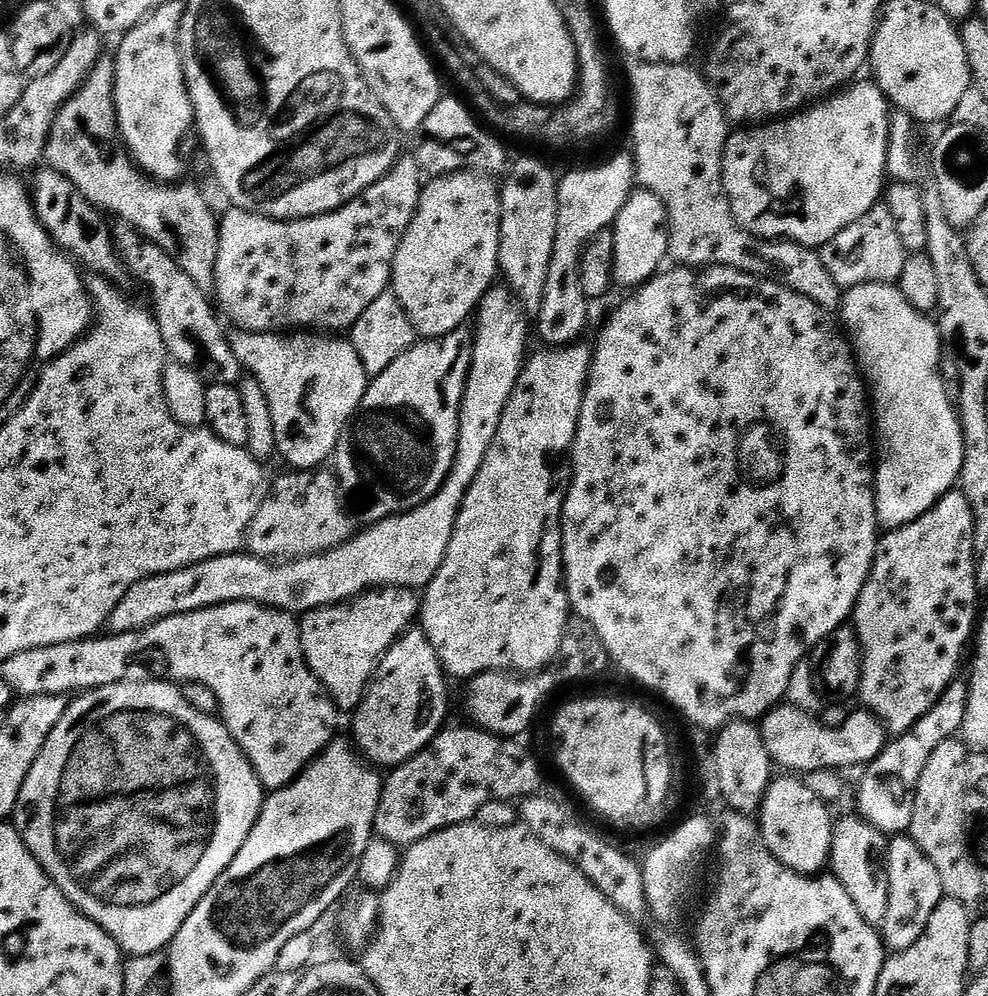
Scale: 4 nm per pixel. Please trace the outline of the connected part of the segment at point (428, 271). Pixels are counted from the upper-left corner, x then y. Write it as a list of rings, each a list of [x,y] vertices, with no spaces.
[[[465,170],[462,172],[450,172],[447,176],[437,176],[429,179],[423,185],[420,193],[420,200],[416,203],[416,212],[412,215],[412,220],[408,223],[404,235],[400,238],[400,244],[396,247],[396,253],[392,258],[392,278],[390,281],[391,295],[402,306],[402,310],[410,318],[412,327],[424,338],[435,338],[444,336],[448,332],[461,327],[465,323],[464,319],[471,317],[475,313],[480,299],[487,294],[489,288],[493,287],[497,279],[500,263],[498,262],[498,238],[500,237],[500,188],[491,175],[485,174],[479,170]]]

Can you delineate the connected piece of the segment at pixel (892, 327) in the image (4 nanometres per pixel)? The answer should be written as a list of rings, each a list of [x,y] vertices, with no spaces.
[[[895,283],[856,284],[849,292],[847,289],[843,293],[838,316],[870,389],[870,408],[874,413],[876,522],[884,530],[901,528],[929,512],[946,493],[957,487],[964,461],[960,418],[953,397],[952,400],[948,397],[944,380],[940,377],[940,329],[931,315],[906,302]]]

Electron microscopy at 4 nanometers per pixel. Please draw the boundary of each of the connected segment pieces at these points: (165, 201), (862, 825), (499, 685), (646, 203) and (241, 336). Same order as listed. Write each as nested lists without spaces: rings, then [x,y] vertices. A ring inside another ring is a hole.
[[[81,87],[56,110],[44,146],[47,167],[70,178],[90,203],[105,213],[113,212],[119,221],[131,225],[162,250],[166,250],[194,278],[198,290],[211,293],[213,264],[218,248],[218,220],[212,217],[208,200],[192,184],[157,182],[136,167],[120,139],[116,121],[116,101],[104,88]]]
[[[859,814],[844,816],[832,825],[830,868],[842,882],[846,894],[858,906],[865,925],[878,926],[883,922],[888,905],[888,878],[886,875],[886,836]]]
[[[572,618],[564,629],[564,640],[560,642],[560,655],[557,666],[549,666],[535,674],[517,678],[504,672],[479,672],[467,681],[464,692],[464,708],[473,725],[494,732],[498,736],[520,738],[520,735],[532,724],[540,700],[544,700],[560,684],[560,679],[580,680],[583,676],[596,676],[609,663],[610,657],[604,650],[604,643],[590,626],[588,620]]]
[[[639,186],[633,187],[618,210],[610,231],[614,246],[612,279],[617,285],[632,290],[661,271],[663,264],[660,263],[668,256],[668,211],[658,194]]]
[[[292,330],[287,334],[284,332],[242,332],[233,331],[230,336],[230,343],[234,350],[234,358],[238,358],[241,369],[250,371],[251,379],[257,380],[262,386],[262,390],[266,396],[268,409],[270,410],[270,418],[274,424],[274,438],[276,439],[276,451],[282,457],[285,456],[289,460],[291,467],[296,470],[312,470],[320,464],[324,459],[331,457],[336,451],[336,442],[340,439],[345,431],[346,425],[353,419],[356,407],[362,402],[364,391],[370,383],[370,373],[364,367],[364,363],[358,358],[358,350],[354,350],[351,339],[344,338],[339,340],[336,334],[321,334],[316,330]]]

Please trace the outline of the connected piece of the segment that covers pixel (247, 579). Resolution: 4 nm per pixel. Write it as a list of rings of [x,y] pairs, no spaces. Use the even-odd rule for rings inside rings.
[[[456,471],[454,474],[446,474],[450,477],[450,482],[442,482],[446,486],[446,492],[442,498],[438,498],[436,502],[430,502],[430,508],[428,510],[417,510],[416,514],[412,518],[402,518],[400,520],[394,514],[394,522],[386,522],[384,520],[384,526],[380,530],[373,530],[370,526],[370,534],[365,534],[364,538],[358,538],[353,535],[350,538],[350,546],[346,546],[342,542],[342,550],[336,549],[336,554],[334,554],[334,562],[330,560],[319,560],[315,554],[310,554],[310,562],[304,562],[300,564],[294,558],[294,566],[285,566],[283,562],[280,562],[280,570],[272,570],[272,564],[270,566],[264,566],[263,562],[254,562],[254,555],[245,554],[242,558],[234,558],[231,554],[225,554],[223,556],[216,556],[216,562],[210,562],[209,560],[204,560],[204,566],[197,566],[197,564],[191,564],[188,568],[184,568],[184,574],[174,574],[173,572],[168,572],[168,578],[157,578],[154,576],[154,582],[145,582],[142,578],[142,586],[136,584],[136,590],[126,590],[130,593],[130,600],[132,604],[136,604],[136,616],[138,616],[138,610],[142,606],[142,628],[147,628],[150,624],[155,624],[157,620],[163,620],[165,616],[177,616],[183,612],[197,612],[199,608],[213,608],[216,604],[229,604],[235,600],[250,600],[253,604],[263,604],[265,608],[279,608],[281,612],[287,612],[289,614],[303,614],[305,612],[311,612],[313,608],[322,608],[326,604],[338,604],[341,602],[347,602],[363,593],[365,590],[375,589],[377,586],[408,586],[413,582],[412,579],[416,576],[416,567],[419,564],[432,564],[431,566],[439,565],[440,561],[444,558],[444,551],[448,548],[448,543],[452,537],[452,527],[456,524],[456,515],[460,512],[460,507],[464,501],[464,495],[468,493],[468,487],[465,484],[460,484],[460,476],[456,476]]]

